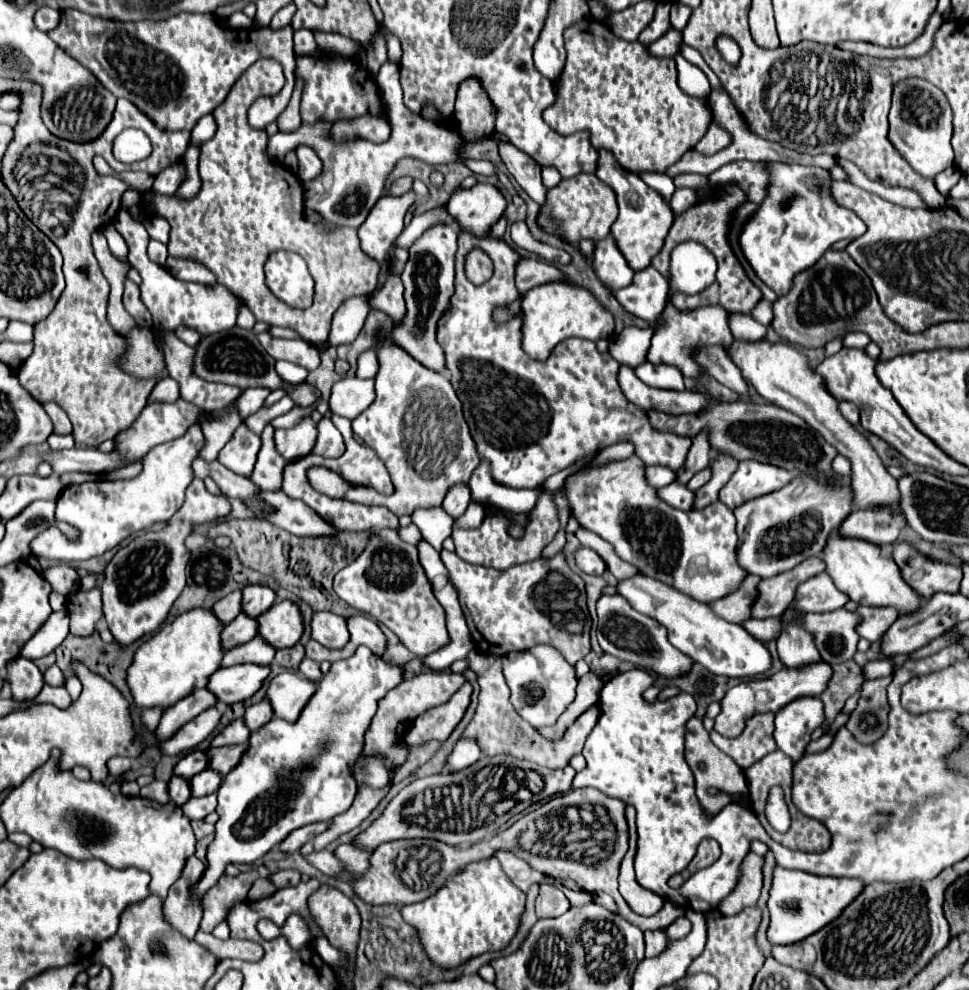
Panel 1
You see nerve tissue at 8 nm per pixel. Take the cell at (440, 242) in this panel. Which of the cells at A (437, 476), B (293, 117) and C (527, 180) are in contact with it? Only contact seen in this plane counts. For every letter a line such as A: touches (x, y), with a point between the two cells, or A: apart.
A: touches (413, 356)
B: apart
C: apart

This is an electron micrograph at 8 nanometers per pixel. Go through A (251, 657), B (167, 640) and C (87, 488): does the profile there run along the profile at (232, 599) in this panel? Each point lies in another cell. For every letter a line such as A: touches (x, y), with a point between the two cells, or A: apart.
A: apart
B: touches (216, 618)
C: apart

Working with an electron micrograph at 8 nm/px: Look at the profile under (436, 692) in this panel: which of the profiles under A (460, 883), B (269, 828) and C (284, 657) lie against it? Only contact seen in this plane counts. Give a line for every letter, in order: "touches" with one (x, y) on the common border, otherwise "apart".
A: apart
B: touches (375, 712)
C: apart

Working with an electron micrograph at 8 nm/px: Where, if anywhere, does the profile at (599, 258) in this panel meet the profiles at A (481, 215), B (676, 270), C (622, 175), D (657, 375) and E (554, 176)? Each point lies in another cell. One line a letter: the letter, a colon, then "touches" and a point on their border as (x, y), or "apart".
A: apart
B: apart
C: touches (622, 253)
D: apart
E: apart

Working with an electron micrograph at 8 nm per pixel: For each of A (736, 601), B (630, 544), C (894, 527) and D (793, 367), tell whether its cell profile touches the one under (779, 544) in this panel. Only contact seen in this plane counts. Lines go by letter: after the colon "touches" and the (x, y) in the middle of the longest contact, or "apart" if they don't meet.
A: touches (755, 575)
B: touches (736, 544)
C: touches (843, 520)
D: touches (851, 496)

